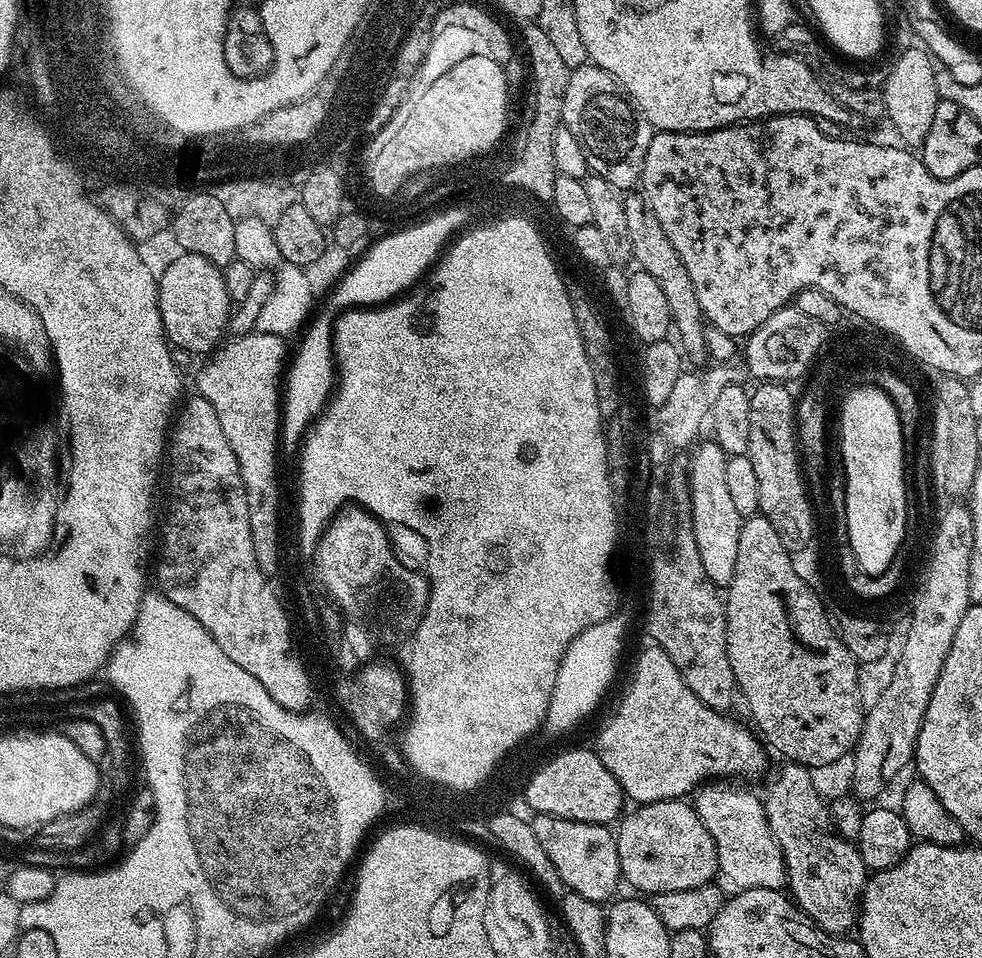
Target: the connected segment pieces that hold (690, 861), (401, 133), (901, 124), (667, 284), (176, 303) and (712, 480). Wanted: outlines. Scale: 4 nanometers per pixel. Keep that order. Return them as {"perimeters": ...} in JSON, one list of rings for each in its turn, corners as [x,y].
{"perimeters":[[[[687,799],[663,800],[653,804],[642,804],[633,809],[632,813],[629,811],[619,821],[620,829],[617,827],[614,832],[618,846],[620,875],[626,884],[637,888],[640,892],[655,894],[670,890],[694,890],[703,884],[711,884],[717,879],[718,854],[714,846],[714,838],[710,838],[710,830],[706,830],[702,818]]],[[[472,56],[465,58],[436,81],[425,83],[416,97],[401,100],[392,115],[367,141],[365,150],[365,174],[367,187],[375,195],[392,192],[408,173],[417,168],[441,164],[441,161],[458,160],[468,153],[486,148],[500,133],[503,124],[504,81],[500,74],[503,64],[491,58]]],[[[920,46],[903,49],[899,55],[882,83],[886,120],[892,123],[897,136],[895,139],[901,145],[920,146],[926,134],[930,134],[930,122],[934,122],[934,110],[941,100],[936,85],[937,65],[932,56]]],[[[625,195],[623,203],[635,267],[639,271],[650,274],[650,278],[658,281],[659,288],[665,292],[666,302],[670,306],[674,336],[678,341],[681,353],[685,357],[700,355],[703,357],[706,352],[704,343],[706,321],[702,314],[702,306],[698,306],[698,294],[694,294],[694,282],[690,282],[690,274],[686,274],[686,266],[682,262],[682,258],[678,258],[678,250],[674,250],[670,238],[666,238],[666,233],[662,231],[658,218],[654,218],[654,214],[643,195]]],[[[186,252],[177,257],[158,276],[164,334],[175,347],[182,350],[193,354],[211,353],[221,343],[220,335],[225,335],[230,315],[223,271],[198,254]]],[[[705,440],[705,444],[697,443],[691,449],[692,461],[686,464],[690,531],[694,534],[694,542],[698,542],[698,558],[702,558],[706,578],[710,578],[717,589],[724,590],[734,578],[734,565],[738,562],[738,534],[742,517],[734,507],[726,483],[726,462],[729,457],[715,440]]]]}

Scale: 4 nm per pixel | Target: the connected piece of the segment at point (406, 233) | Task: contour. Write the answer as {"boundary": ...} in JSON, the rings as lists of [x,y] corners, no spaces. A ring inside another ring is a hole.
{"boundary":[[[439,216],[439,219],[434,219],[420,228],[410,226],[390,232],[389,236],[382,237],[378,242],[376,240],[345,272],[336,286],[328,292],[320,313],[318,308],[299,337],[301,340],[296,348],[296,357],[293,360],[291,357],[286,368],[282,394],[280,448],[283,453],[285,451],[295,455],[299,451],[308,428],[331,397],[338,379],[332,354],[332,328],[336,325],[337,316],[357,306],[380,306],[407,293],[437,263],[438,257],[445,251],[449,241],[457,235],[458,230],[446,217]]]}

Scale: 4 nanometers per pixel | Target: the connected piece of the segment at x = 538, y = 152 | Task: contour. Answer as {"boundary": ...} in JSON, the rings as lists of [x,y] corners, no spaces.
{"boundary":[[[526,24],[521,32],[524,38],[523,49],[532,53],[532,60],[534,60],[536,86],[538,86],[536,88],[536,92],[538,92],[538,118],[534,122],[534,128],[530,130],[522,160],[516,164],[510,178],[514,180],[519,191],[528,192],[546,202],[553,196],[554,182],[558,175],[555,168],[552,142],[554,142],[554,132],[562,124],[562,102],[565,98],[566,86],[569,84],[571,68],[566,66],[566,62],[560,60],[558,51],[554,50],[554,46],[547,39],[542,38],[544,34],[540,30],[534,30]]]}

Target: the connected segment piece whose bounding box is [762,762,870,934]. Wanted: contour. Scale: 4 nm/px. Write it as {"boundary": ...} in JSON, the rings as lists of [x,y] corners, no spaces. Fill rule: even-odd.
{"boundary":[[[791,762],[781,763],[776,777],[768,784],[768,793],[763,793],[764,813],[768,819],[770,830],[782,850],[782,858],[788,871],[787,891],[791,899],[818,925],[823,932],[833,934],[848,934],[857,927],[860,914],[860,897],[864,895],[864,885],[867,884],[870,870],[862,862],[862,854],[855,843],[844,840],[832,827],[832,817],[829,805],[824,797],[814,790],[812,773],[802,764]]]}

